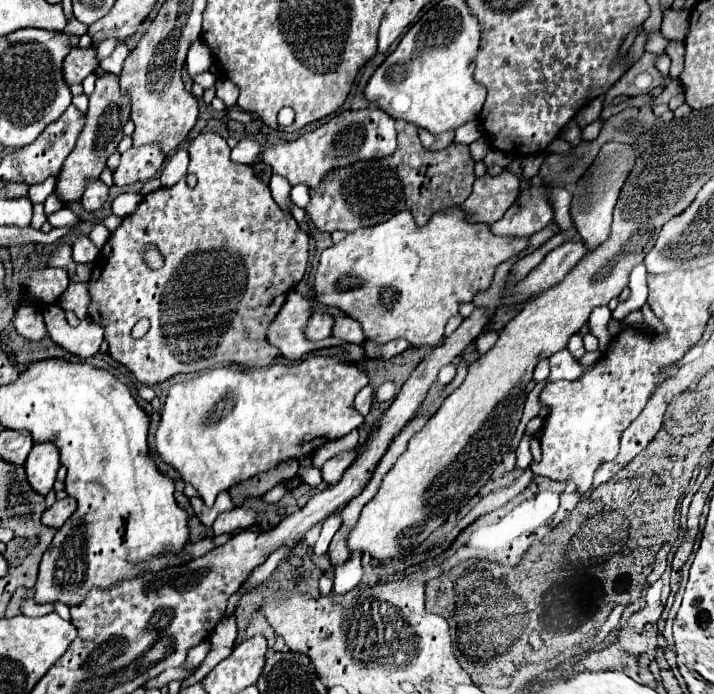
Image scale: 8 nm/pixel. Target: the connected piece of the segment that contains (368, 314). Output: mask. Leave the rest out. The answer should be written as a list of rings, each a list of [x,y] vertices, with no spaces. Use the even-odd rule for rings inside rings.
[[[459,206],[437,212],[429,224],[421,228],[415,224],[411,212],[403,210],[383,224],[347,234],[339,244],[327,248],[321,254],[315,272],[315,298],[361,322],[365,336],[377,344],[407,338],[411,346],[437,346],[443,340],[449,318],[459,314],[459,304],[471,302],[479,290],[487,290],[493,282],[495,268],[501,262],[515,258],[527,246],[529,238],[495,236],[487,224],[467,222],[467,216]]]

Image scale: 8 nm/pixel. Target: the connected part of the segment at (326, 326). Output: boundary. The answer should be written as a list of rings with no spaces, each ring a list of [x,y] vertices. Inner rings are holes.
[[[329,314],[311,316],[311,320],[307,324],[307,338],[309,340],[323,340],[323,338],[331,336],[333,324],[335,324],[335,318]]]

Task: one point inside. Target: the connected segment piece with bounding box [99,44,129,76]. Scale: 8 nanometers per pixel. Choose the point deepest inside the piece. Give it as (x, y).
(113, 64)

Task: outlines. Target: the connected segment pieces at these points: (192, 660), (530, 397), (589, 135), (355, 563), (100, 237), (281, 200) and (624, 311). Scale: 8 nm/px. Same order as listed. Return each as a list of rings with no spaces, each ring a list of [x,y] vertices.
[[[205,640],[203,644],[195,646],[195,648],[189,652],[189,656],[187,656],[187,660],[185,660],[185,662],[187,662],[187,666],[185,666],[185,668],[187,668],[187,670],[191,670],[193,666],[199,666],[199,664],[203,662],[203,658],[207,656],[207,652],[209,652],[209,642]]]
[[[545,381],[538,382],[536,383],[534,389],[527,395],[523,416],[521,418],[519,426],[517,427],[515,436],[513,437],[513,442],[511,442],[511,446],[509,446],[509,450],[514,450],[517,448],[521,438],[523,437],[528,422],[535,416],[538,416],[541,408],[539,402],[539,394],[545,386]]]
[[[597,120],[591,123],[590,125],[588,125],[587,127],[585,127],[581,133],[581,139],[583,141],[592,141],[595,138],[597,138],[597,136],[600,133],[603,123],[604,121]]]
[[[353,552],[343,564],[335,566],[335,586],[333,586],[333,594],[341,596],[345,592],[349,592],[351,588],[355,588],[359,584],[363,576],[363,568],[361,568],[361,552]]]
[[[97,223],[89,235],[90,240],[95,246],[101,250],[110,238],[110,232],[103,226],[103,224]]]
[[[273,174],[273,176],[271,176],[271,182],[269,182],[269,188],[271,188],[271,192],[273,192],[275,202],[277,202],[285,212],[289,212],[289,210],[287,210],[289,192],[291,192],[291,184],[289,184],[289,180],[283,178],[283,176],[279,176],[279,174]]]
[[[643,264],[635,266],[633,272],[631,272],[631,278],[629,278],[629,288],[631,288],[631,296],[627,302],[619,304],[615,310],[613,310],[613,320],[621,320],[623,316],[627,316],[629,312],[633,310],[639,310],[645,300],[647,300],[647,270]]]

